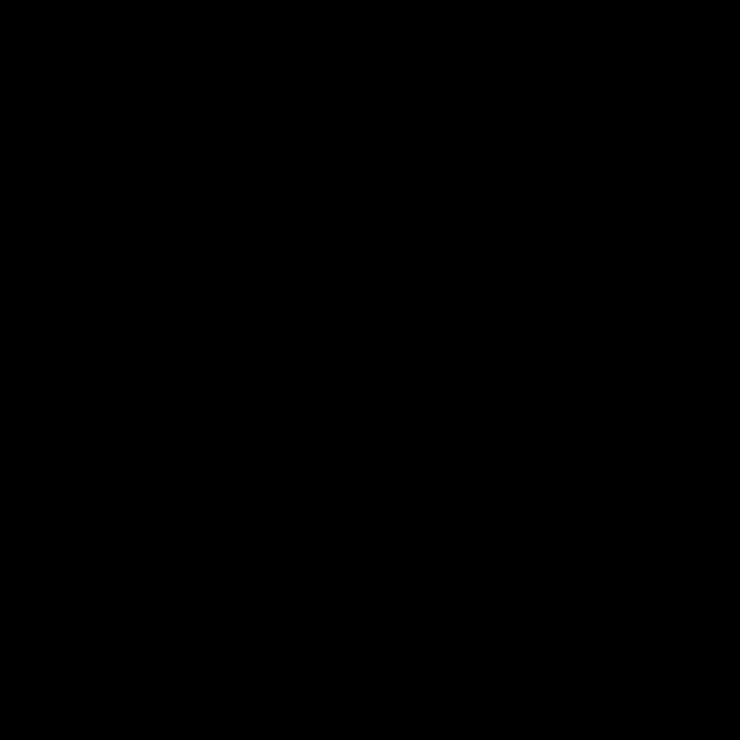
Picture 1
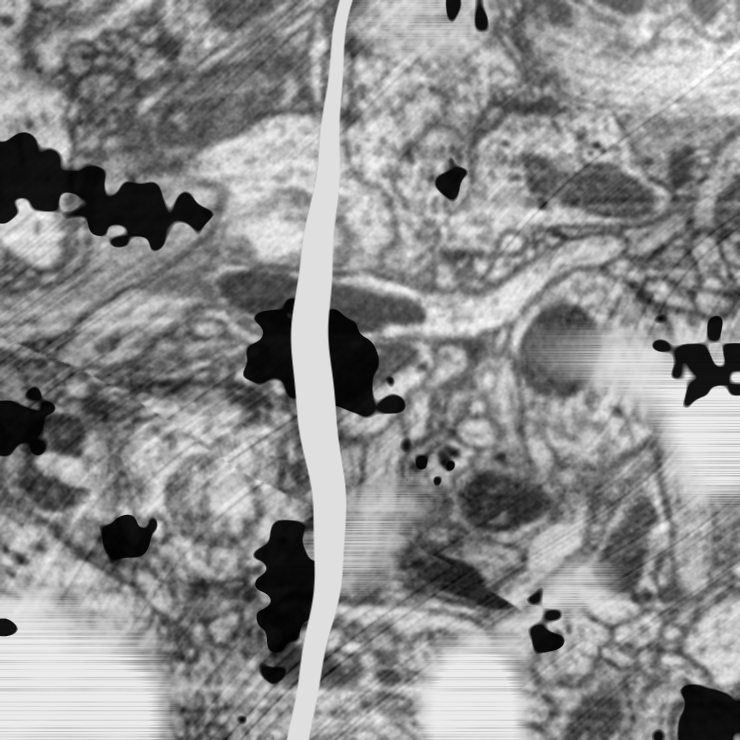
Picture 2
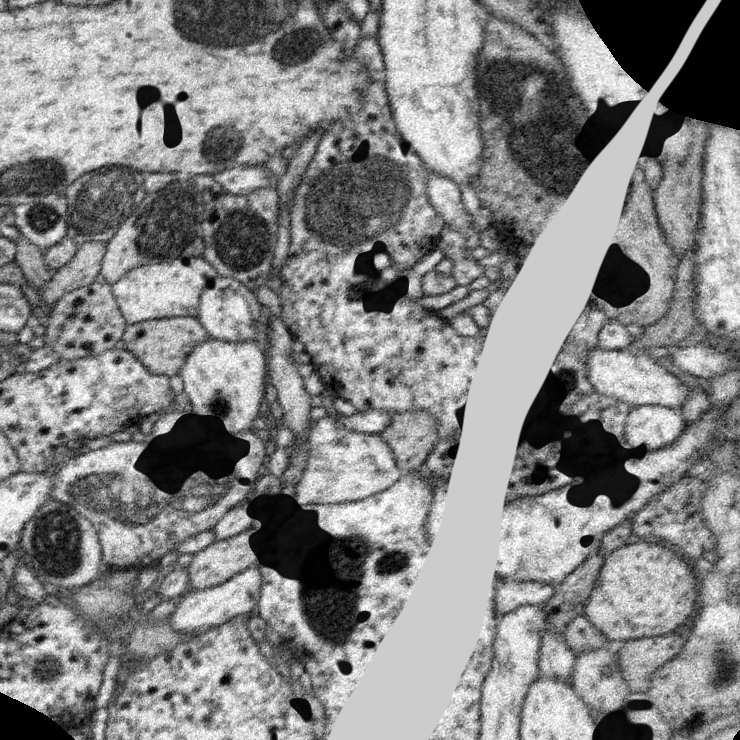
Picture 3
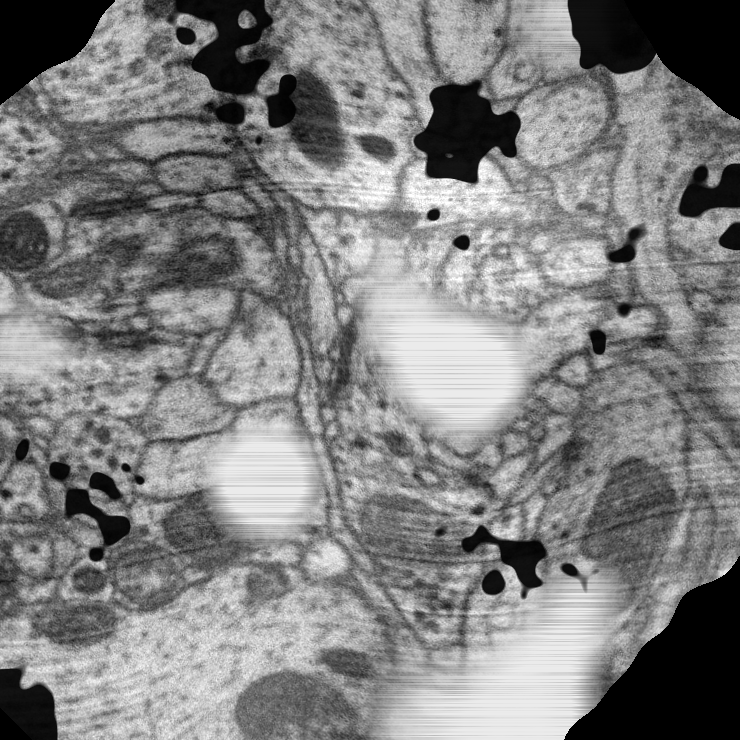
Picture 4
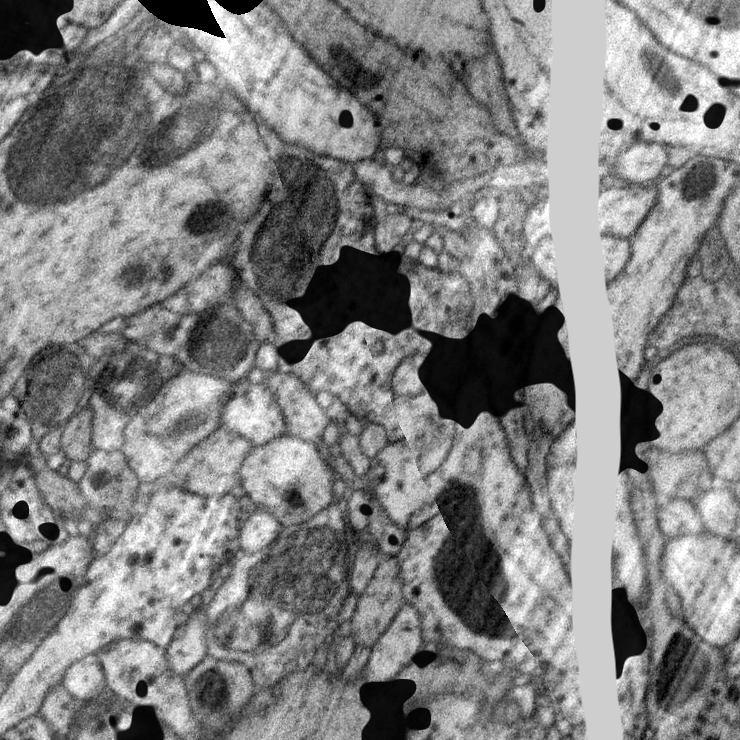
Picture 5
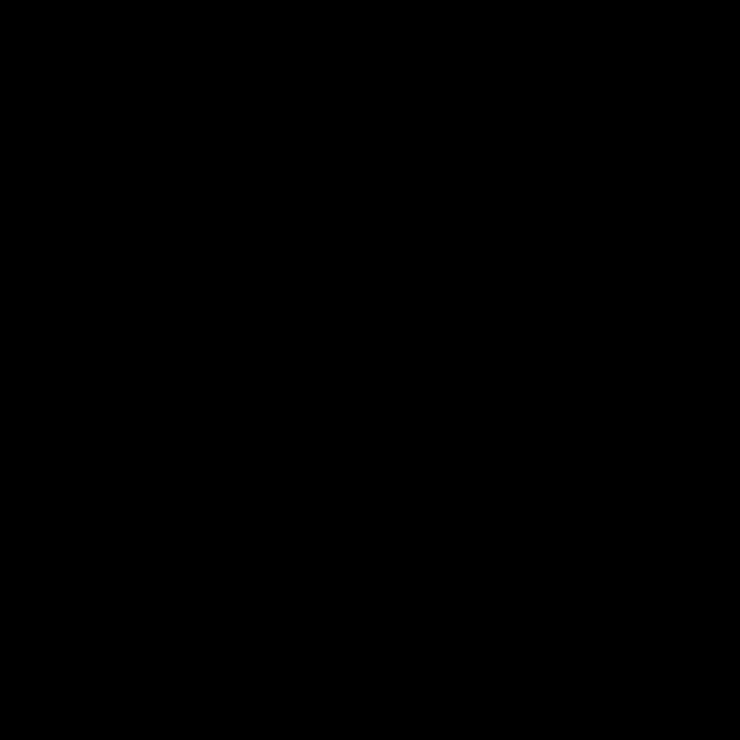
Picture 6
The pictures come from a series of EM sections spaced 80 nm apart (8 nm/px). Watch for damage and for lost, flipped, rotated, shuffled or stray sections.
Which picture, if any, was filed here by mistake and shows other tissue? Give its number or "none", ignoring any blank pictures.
2

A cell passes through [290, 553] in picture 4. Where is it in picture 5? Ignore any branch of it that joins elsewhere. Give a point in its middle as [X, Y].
[215, 289]

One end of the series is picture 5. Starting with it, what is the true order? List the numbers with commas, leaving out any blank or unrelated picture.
5, 3, 4

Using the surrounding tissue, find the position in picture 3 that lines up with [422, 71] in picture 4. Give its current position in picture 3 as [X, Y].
[510, 684]

